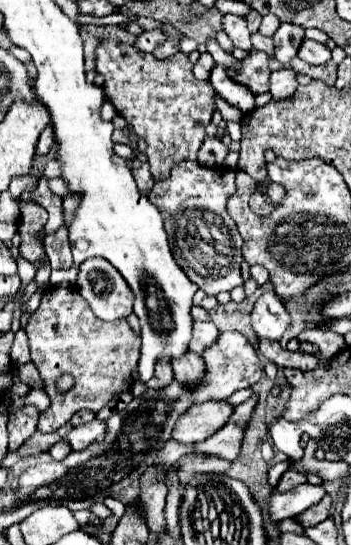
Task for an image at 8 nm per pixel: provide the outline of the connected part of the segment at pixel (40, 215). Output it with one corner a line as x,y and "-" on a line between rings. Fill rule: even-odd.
21,201
19,209
21,209
21,217
17,223
17,233
21,235
19,255
27,259
35,269
39,269
47,255
43,247
43,227
47,223
47,211
31,201

